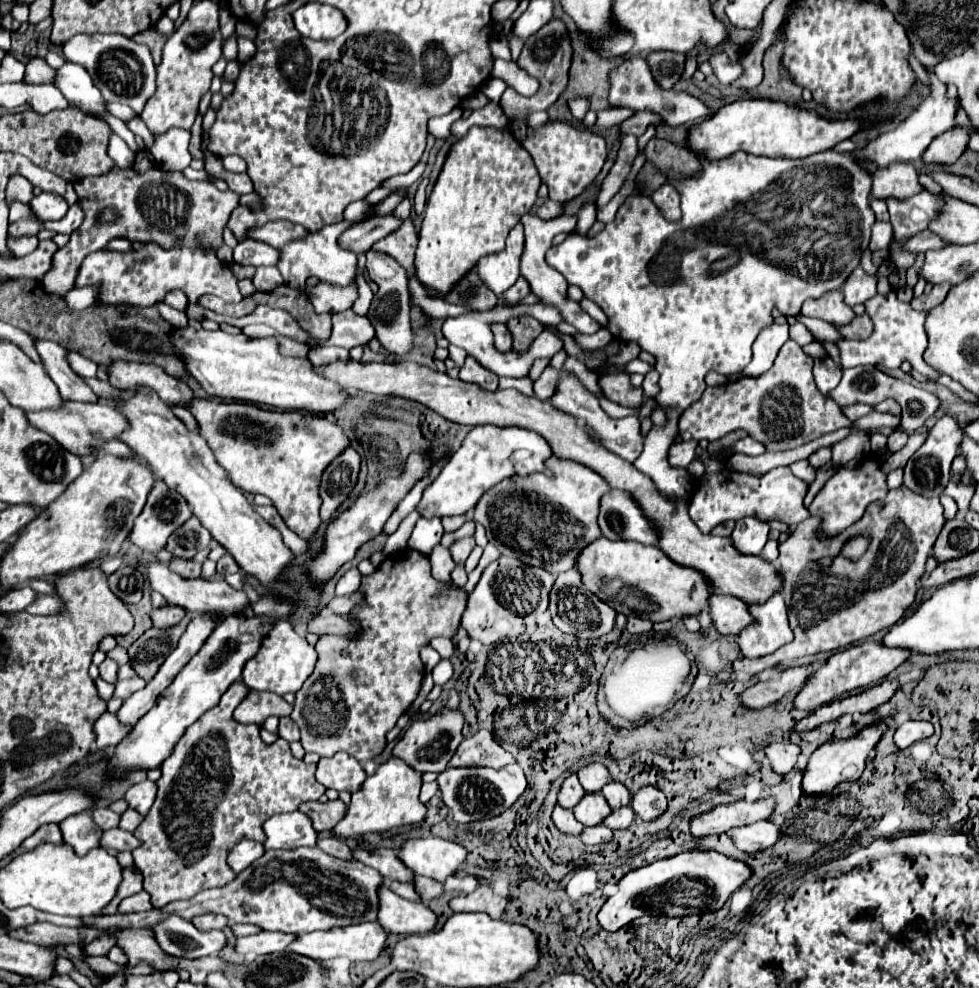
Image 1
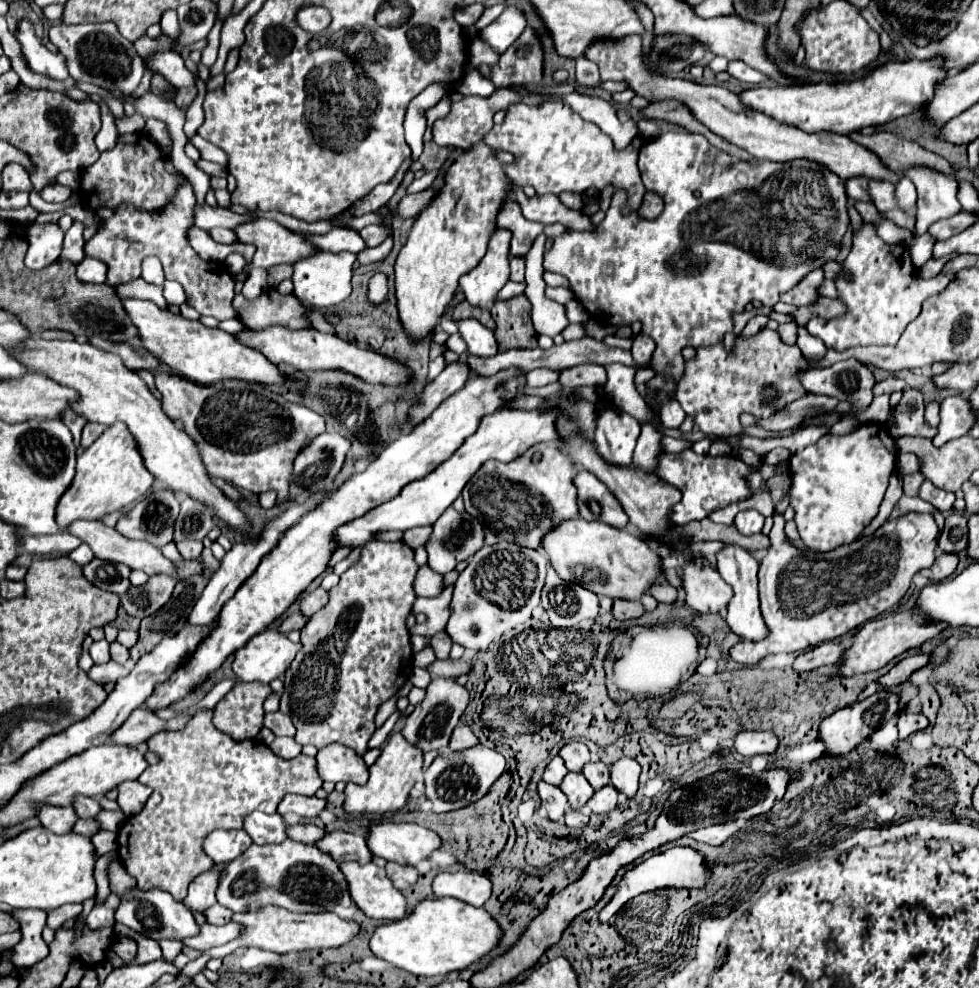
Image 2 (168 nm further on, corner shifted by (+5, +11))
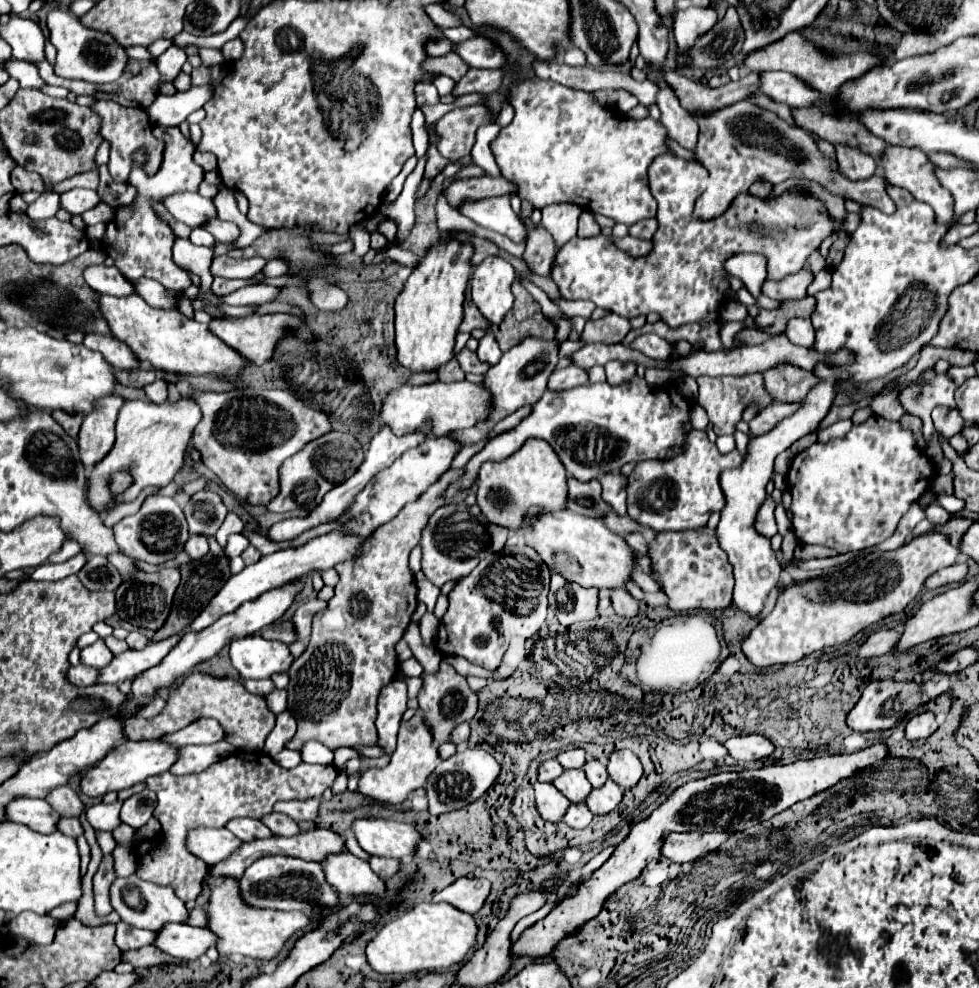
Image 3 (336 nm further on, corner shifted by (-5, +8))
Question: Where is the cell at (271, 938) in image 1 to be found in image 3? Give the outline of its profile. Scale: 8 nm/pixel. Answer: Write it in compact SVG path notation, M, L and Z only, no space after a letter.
M167 924L157 934L155 946L175 958L197 960L211 946L215 946L215 934L211 934L211 930L207 928L197 928L189 924Z

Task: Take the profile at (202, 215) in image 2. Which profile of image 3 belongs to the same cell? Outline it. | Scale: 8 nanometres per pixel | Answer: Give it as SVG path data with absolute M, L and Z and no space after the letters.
M191 192L169 196L165 200L165 208L175 216L175 220L191 228L201 228L203 222L207 222L207 218L217 218L217 208L213 200Z

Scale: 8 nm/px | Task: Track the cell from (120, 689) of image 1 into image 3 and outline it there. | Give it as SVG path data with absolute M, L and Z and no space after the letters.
M73 666L69 672L67 672L67 678L71 684L75 686L91 686L95 684L95 678L99 676L99 668L91 668L91 666Z

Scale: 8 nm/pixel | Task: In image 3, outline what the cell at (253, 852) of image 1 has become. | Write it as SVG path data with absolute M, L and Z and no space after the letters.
M195 828L189 832L187 846L195 856L205 860L209 866L215 866L215 862L227 858L227 854L231 854L235 846L243 846L243 842L239 842L239 838L235 838L227 828Z

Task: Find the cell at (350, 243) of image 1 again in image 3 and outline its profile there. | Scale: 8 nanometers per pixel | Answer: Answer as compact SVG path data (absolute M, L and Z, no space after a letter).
M481 176L481 178L463 178L451 182L449 188L443 190L443 196L447 202L451 202L453 208L463 202L463 198L489 198L489 196L503 196L503 194L513 194L517 188L505 180L505 178L491 178L491 176Z

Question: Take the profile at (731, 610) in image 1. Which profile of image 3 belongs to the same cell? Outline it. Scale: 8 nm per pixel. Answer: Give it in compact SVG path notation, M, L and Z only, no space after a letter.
M661 532L649 542L653 570L661 574L661 586L669 596L669 608L675 612L689 610L723 610L731 606L733 566L719 548L715 534L703 532Z

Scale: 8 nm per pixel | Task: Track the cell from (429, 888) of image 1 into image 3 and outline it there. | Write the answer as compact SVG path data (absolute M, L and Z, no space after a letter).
M371 856L369 864L375 870L375 874L379 874L379 878L383 878L383 880L387 880L393 874L399 872L399 862L393 860L393 858L377 858L377 856Z

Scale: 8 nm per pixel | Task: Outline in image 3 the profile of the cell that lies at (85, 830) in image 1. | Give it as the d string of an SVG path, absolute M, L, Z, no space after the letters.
M17 798L7 806L7 820L25 824L41 834L57 832L59 818L45 798Z

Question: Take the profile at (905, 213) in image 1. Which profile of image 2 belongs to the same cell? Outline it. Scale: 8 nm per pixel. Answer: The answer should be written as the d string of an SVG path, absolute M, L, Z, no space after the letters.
M871 179L869 187L867 187L867 193L869 193L871 203L881 211L897 207L893 203L893 183L891 181L875 181L875 179Z

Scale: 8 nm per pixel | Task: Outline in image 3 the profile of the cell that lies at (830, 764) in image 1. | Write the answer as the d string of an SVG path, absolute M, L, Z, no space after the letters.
M873 680L865 686L863 696L855 704L855 708L847 714L847 726L851 730L863 730L863 732L879 732L885 728L895 726L901 722L909 712L917 710L921 704L925 704L929 698L923 690L923 682L893 682L893 680Z

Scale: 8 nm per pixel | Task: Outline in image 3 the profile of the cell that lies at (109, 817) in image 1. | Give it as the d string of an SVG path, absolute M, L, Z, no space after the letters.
M61 786L57 790L51 790L47 794L47 802L61 816L81 816L87 810L87 806L81 802L81 798L71 786Z

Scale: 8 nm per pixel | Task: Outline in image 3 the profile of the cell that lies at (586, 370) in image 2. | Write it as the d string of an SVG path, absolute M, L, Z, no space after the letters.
M567 366L567 368L561 368L561 370L555 370L551 376L549 376L549 384L547 388L549 390L569 390L569 388L577 388L577 386L583 386L589 382L589 374L583 370L583 368L577 368L577 366Z

